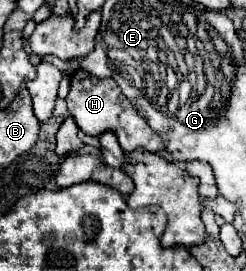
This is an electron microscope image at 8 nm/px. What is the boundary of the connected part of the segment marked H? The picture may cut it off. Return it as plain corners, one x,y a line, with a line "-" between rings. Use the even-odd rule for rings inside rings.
78,69
72,75
70,93
66,97
66,103
68,103
70,115
74,117
74,121
78,123
78,127
86,135
98,137
104,131
114,131
118,141
120,141
120,147
124,151
134,151
138,147
142,147
146,151
152,151
152,153
162,151
162,139
136,113
134,105
122,95
122,91
120,91
120,87
116,85
114,79
96,79
96,77
90,77
86,71

